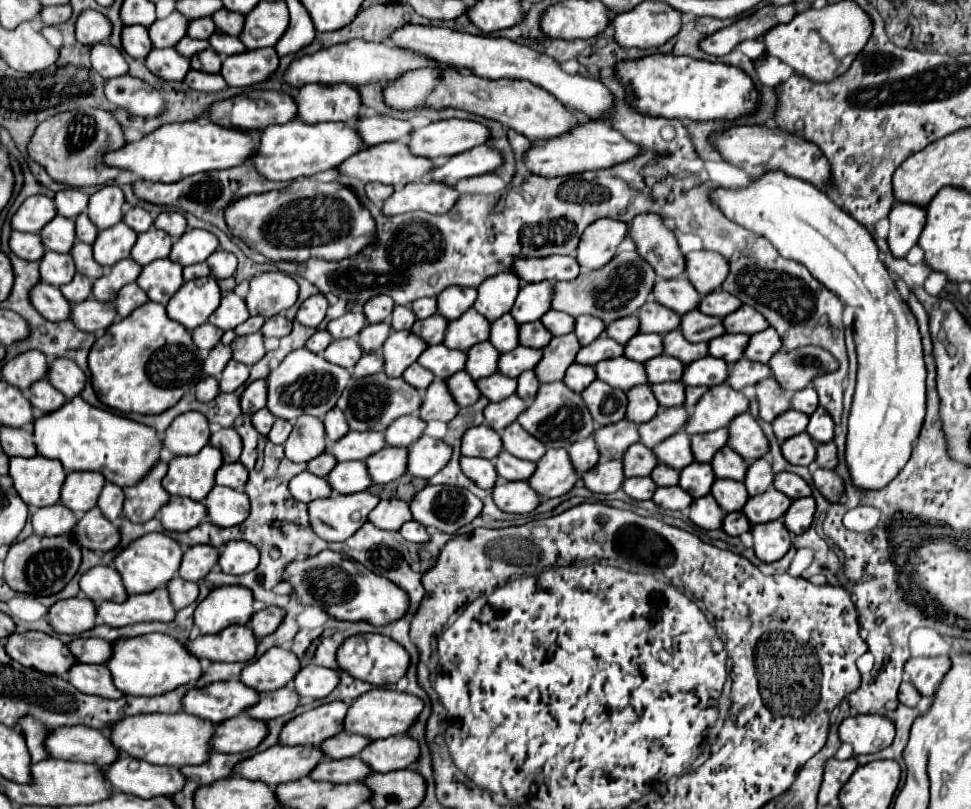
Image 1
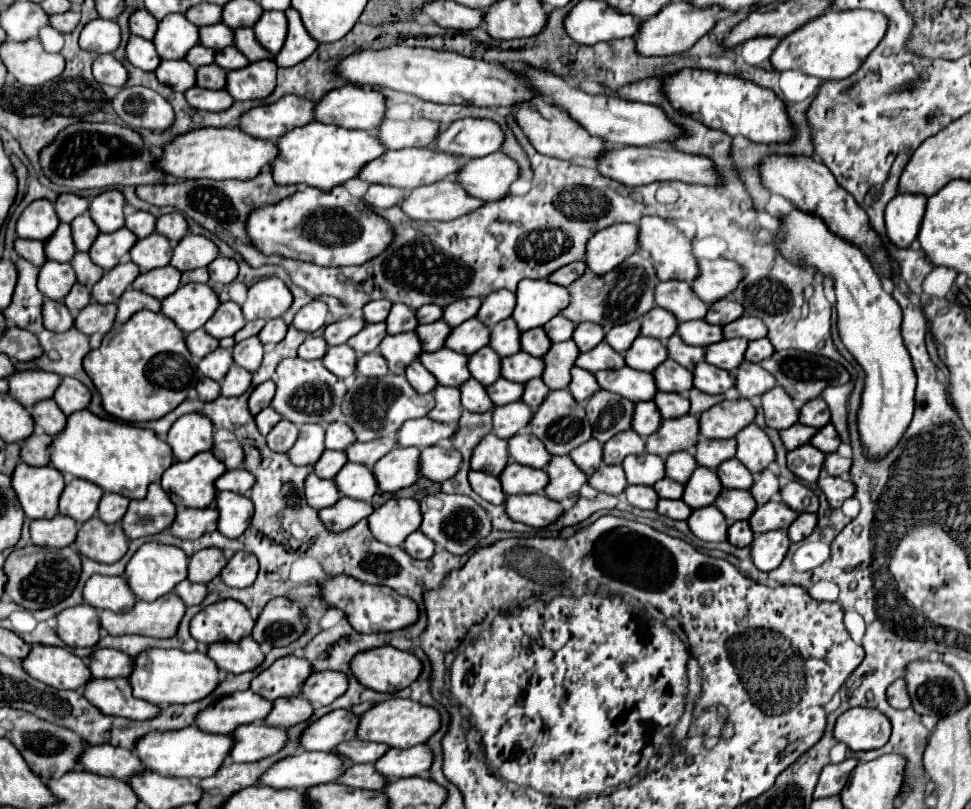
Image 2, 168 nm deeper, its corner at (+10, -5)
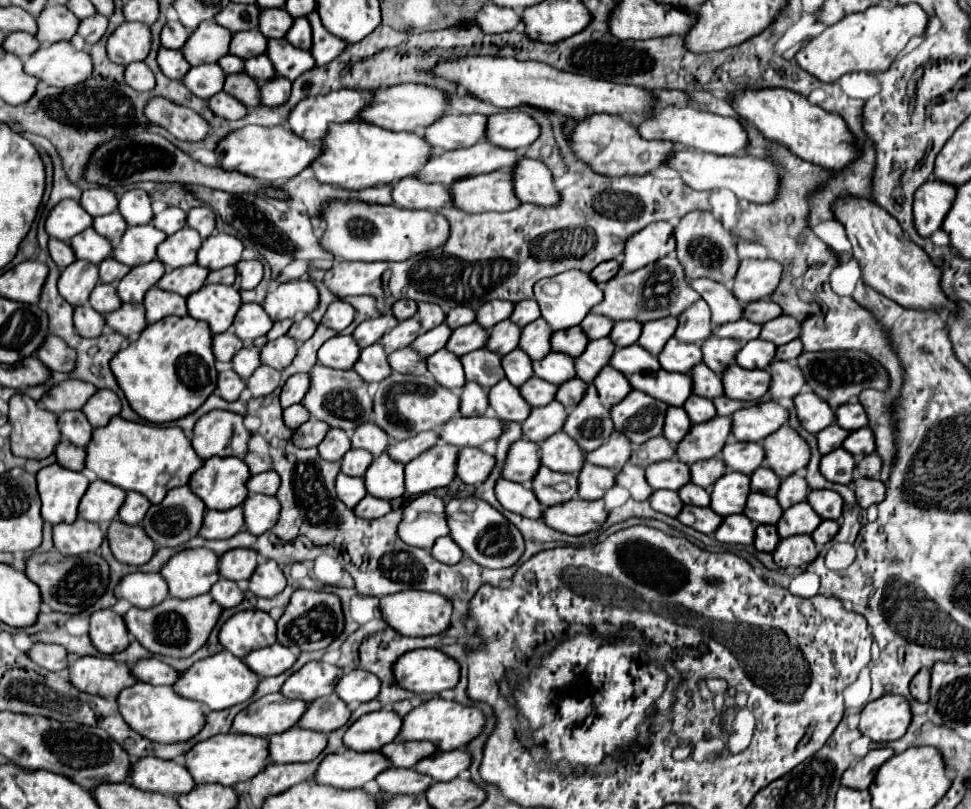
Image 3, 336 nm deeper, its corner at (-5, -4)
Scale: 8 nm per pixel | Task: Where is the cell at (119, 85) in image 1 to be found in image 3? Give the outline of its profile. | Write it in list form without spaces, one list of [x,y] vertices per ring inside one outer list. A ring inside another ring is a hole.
[[[151,98],[145,106],[145,118],[171,132],[177,140],[195,142],[207,136],[207,122],[187,106],[179,106],[167,98]]]

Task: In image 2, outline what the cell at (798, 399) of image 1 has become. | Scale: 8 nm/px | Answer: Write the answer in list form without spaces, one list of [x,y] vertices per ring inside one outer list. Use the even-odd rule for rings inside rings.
[[[818,397],[816,401],[808,401],[808,405],[802,405],[800,423],[812,425],[816,429],[822,429],[824,425],[828,425],[830,423],[830,409],[828,409],[826,401]]]

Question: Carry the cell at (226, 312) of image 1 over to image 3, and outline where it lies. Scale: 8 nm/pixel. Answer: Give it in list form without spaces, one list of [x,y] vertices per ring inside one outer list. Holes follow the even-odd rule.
[[[241,304],[237,316],[235,316],[235,324],[233,324],[233,332],[243,340],[243,342],[251,342],[259,336],[265,336],[271,330],[271,318],[263,312],[263,308],[259,304]]]

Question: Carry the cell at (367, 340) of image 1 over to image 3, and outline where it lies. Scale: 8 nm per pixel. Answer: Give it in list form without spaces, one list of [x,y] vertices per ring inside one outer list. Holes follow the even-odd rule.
[[[413,316],[409,320],[399,322],[391,332],[387,332],[387,336],[383,336],[381,346],[385,348],[385,352],[393,352],[399,348],[407,348],[411,344],[411,340],[415,340],[419,336],[419,320]]]

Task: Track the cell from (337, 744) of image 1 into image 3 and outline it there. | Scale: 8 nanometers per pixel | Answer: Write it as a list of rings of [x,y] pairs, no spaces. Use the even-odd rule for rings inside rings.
[[[393,740],[391,744],[385,744],[381,748],[383,756],[387,756],[387,760],[391,760],[393,766],[401,766],[401,768],[411,768],[415,766],[421,758],[427,758],[435,752],[437,748],[431,742],[401,742],[401,740]]]

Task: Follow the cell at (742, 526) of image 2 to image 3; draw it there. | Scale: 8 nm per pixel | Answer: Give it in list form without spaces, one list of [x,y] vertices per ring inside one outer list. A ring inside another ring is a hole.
[[[757,526],[755,530],[755,548],[757,550],[763,550],[763,552],[773,552],[775,546],[779,542],[779,536],[777,536],[777,528],[775,526]]]

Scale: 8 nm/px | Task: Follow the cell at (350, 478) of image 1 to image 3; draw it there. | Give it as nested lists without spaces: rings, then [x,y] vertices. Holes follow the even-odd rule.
[[[387,454],[375,458],[363,476],[365,488],[371,496],[391,500],[403,496],[403,464],[391,460]]]

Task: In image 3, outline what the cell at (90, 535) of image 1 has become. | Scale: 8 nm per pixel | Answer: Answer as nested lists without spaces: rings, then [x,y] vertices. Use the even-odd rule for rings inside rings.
[[[113,520],[107,528],[107,540],[113,556],[125,564],[141,566],[149,562],[155,554],[155,544],[149,540],[149,536],[139,524],[129,526],[119,520]]]

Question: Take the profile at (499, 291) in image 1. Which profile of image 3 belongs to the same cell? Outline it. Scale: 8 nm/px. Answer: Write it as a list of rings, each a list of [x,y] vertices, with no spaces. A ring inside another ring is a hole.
[[[521,300],[519,304],[515,304],[515,308],[513,308],[513,312],[511,312],[509,318],[513,320],[513,324],[517,324],[517,326],[523,328],[531,320],[539,318],[539,306],[537,306],[535,300]]]

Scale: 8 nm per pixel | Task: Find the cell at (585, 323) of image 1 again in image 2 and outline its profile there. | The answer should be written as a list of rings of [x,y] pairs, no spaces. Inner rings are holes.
[[[580,323],[576,327],[576,333],[574,333],[574,341],[576,341],[580,351],[594,349],[598,343],[604,341],[604,337],[606,337],[604,329],[596,323]]]

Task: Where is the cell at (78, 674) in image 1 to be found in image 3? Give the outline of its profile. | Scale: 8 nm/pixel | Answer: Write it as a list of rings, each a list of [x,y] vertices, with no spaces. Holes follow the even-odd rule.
[[[135,682],[131,688],[125,688],[117,696],[117,706],[123,716],[123,720],[141,736],[161,742],[161,744],[171,744],[171,742],[183,742],[195,736],[203,724],[205,724],[205,712],[199,702],[179,698],[171,686],[151,686],[143,682]]]

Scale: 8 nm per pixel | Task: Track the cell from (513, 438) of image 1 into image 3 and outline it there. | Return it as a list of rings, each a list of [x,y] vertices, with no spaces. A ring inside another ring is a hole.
[[[555,432],[555,436],[549,436],[547,440],[539,442],[541,452],[541,464],[555,472],[579,472],[583,466],[583,454],[575,440],[571,440],[565,432]]]

